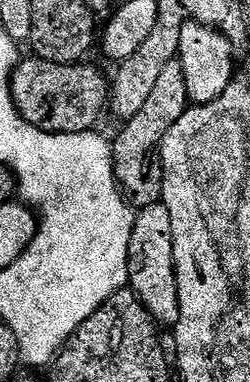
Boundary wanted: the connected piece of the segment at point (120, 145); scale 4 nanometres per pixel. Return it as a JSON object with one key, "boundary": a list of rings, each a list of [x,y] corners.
{"boundary":[[[178,60],[168,62],[156,87],[152,90],[148,102],[144,102],[140,114],[121,125],[122,133],[113,137],[114,176],[118,180],[118,187],[127,204],[139,209],[150,207],[162,199],[162,153],[164,134],[172,130],[172,126],[181,118],[191,103],[188,89],[184,82],[184,70]]]}

